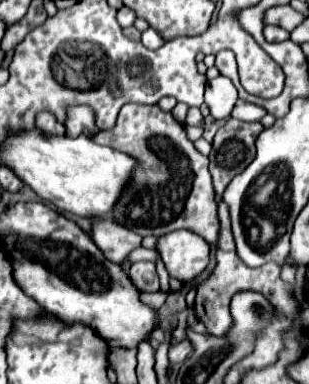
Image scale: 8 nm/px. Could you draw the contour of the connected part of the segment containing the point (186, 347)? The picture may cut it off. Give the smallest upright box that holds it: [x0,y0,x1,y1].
[169,338,193,364]

